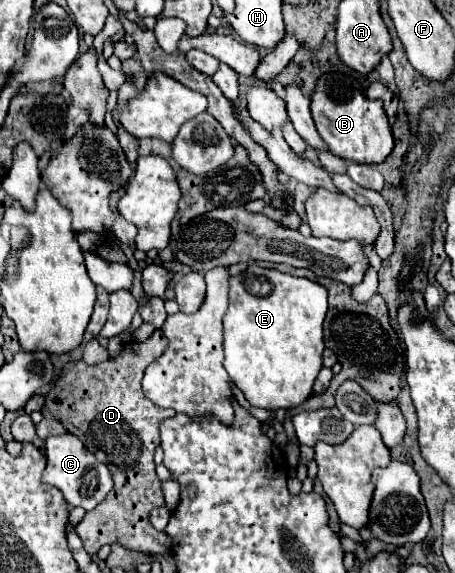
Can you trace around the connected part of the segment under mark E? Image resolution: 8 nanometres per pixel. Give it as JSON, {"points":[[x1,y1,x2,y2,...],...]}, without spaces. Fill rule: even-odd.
{"points":[[250,266,246,274,230,278,230,310,224,316,224,368,230,380,242,390,250,406,278,410,278,408,294,408,312,394,314,380,322,368,322,352,324,352,324,336,322,322,328,310,328,292,322,284,312,282,308,278,296,278,292,274,278,272,274,268],[264,276,272,290,266,296,256,296,252,288,252,278]]}

